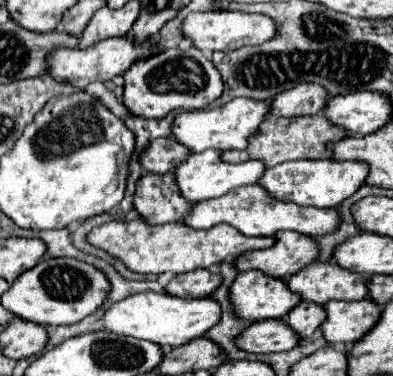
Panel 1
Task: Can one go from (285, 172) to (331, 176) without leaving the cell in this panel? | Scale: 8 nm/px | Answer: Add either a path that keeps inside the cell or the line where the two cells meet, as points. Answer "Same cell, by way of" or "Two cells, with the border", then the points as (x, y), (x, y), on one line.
Same cell, by way of (310, 169)

